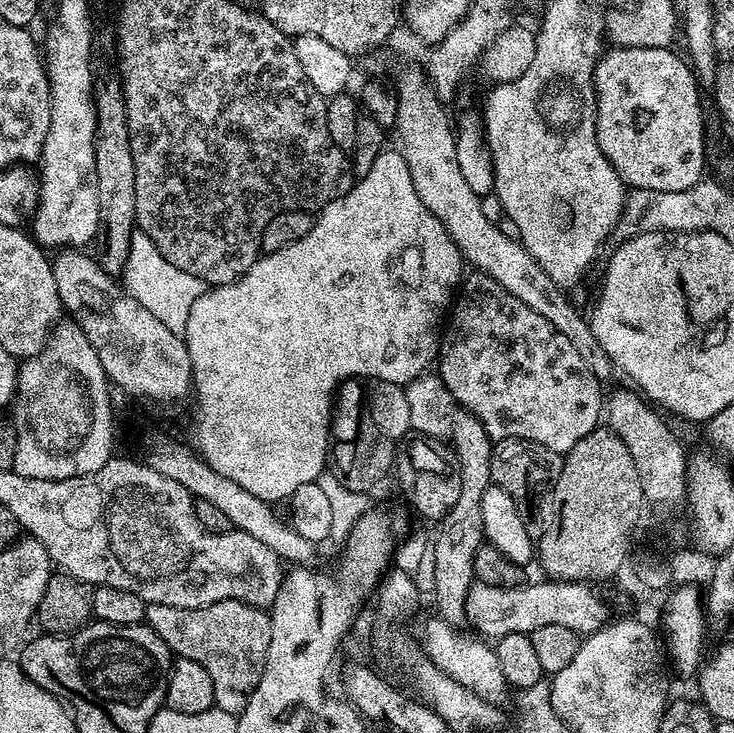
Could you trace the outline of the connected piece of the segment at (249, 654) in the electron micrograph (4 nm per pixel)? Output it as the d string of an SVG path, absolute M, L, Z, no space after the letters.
M223 600L201 608L179 608L165 604L149 604L146 608L148 627L163 638L166 646L172 649L177 657L185 656L198 662L198 666L202 666L206 674L210 674L210 682L214 682L214 694L216 695L215 707L233 714L246 710L247 703L257 695L255 692L260 679L263 676L265 679L266 669L270 664L266 650L270 646L271 621L272 617L265 609L255 608L241 600Z

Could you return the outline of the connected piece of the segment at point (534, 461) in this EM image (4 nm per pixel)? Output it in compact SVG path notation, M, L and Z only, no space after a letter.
M510 437L508 440L497 440L492 445L490 454L492 483L506 490L510 498L514 498L514 506L518 506L518 514L522 514L522 522L526 525L526 534L530 534L534 542L542 538L542 533L545 531L543 505L554 488L562 466L561 453L547 449L538 442Z

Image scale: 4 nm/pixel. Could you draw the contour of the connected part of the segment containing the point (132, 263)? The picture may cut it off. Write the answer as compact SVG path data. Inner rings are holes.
M139 230L132 233L130 242L130 258L126 258L126 266L122 273L122 284L127 292L146 306L170 330L183 333L186 318L190 318L190 308L194 302L206 291L206 285L194 274L186 274L186 270L178 270L165 256L150 242L145 232Z

